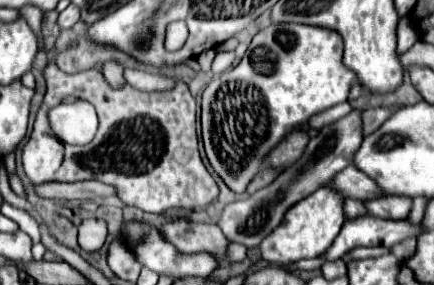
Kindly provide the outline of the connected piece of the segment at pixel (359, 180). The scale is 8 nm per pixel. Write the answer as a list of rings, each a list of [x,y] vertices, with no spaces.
[[[347,166],[339,174],[333,176],[333,180],[327,184],[329,188],[345,194],[347,198],[359,198],[359,200],[373,200],[377,196],[383,196],[383,192],[377,188],[375,182],[369,180],[361,170],[355,166]]]

